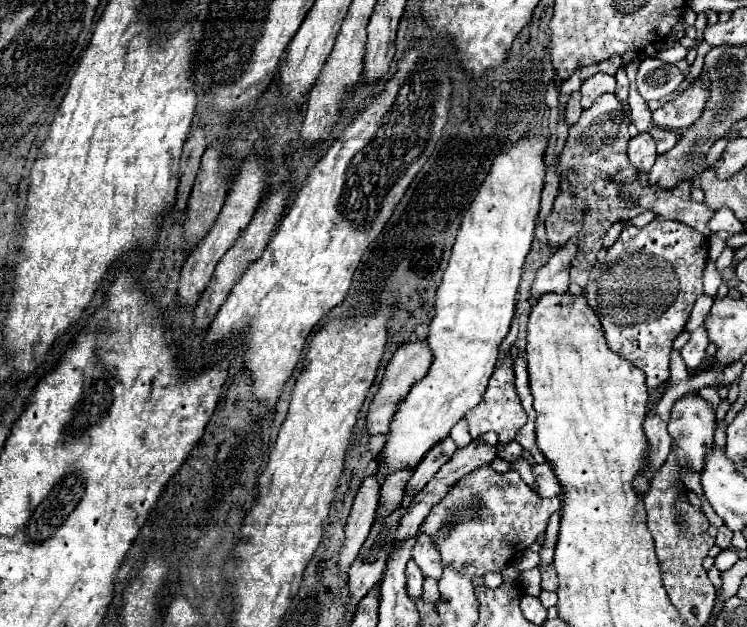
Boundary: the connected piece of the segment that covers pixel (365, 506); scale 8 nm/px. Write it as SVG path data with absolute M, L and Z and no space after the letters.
M376 474L366 476L366 480L362 482L352 512L348 516L348 524L346 524L346 546L340 552L340 576L348 578L346 572L350 568L350 564L354 562L354 558L358 556L358 550L362 546L362 542L368 536L368 530L374 522L376 516L376 508L378 508L378 496L380 496L380 478Z

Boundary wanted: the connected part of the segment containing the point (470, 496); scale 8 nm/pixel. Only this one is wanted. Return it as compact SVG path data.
M484 464L450 488L430 510L422 532L436 542L444 566L452 564L462 574L484 576L486 572L500 572L516 552L527 549L546 530L550 514L560 508L560 498L536 496L518 472L498 474L490 464Z

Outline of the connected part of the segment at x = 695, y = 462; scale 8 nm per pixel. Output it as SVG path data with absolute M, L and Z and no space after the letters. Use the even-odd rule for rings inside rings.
M686 394L674 402L672 412L670 412L670 420L668 420L668 432L674 440L672 450L676 452L680 468L698 470L698 472L702 470L704 456L710 452L710 446L714 442L714 426L716 426L714 408L710 406L710 402L706 402L698 394Z

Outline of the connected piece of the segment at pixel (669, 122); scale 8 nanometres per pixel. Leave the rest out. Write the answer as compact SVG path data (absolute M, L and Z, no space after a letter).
M704 80L702 84L690 84L686 92L682 92L672 102L652 112L652 122L668 130L688 128L700 118L706 98L708 98L708 80Z

